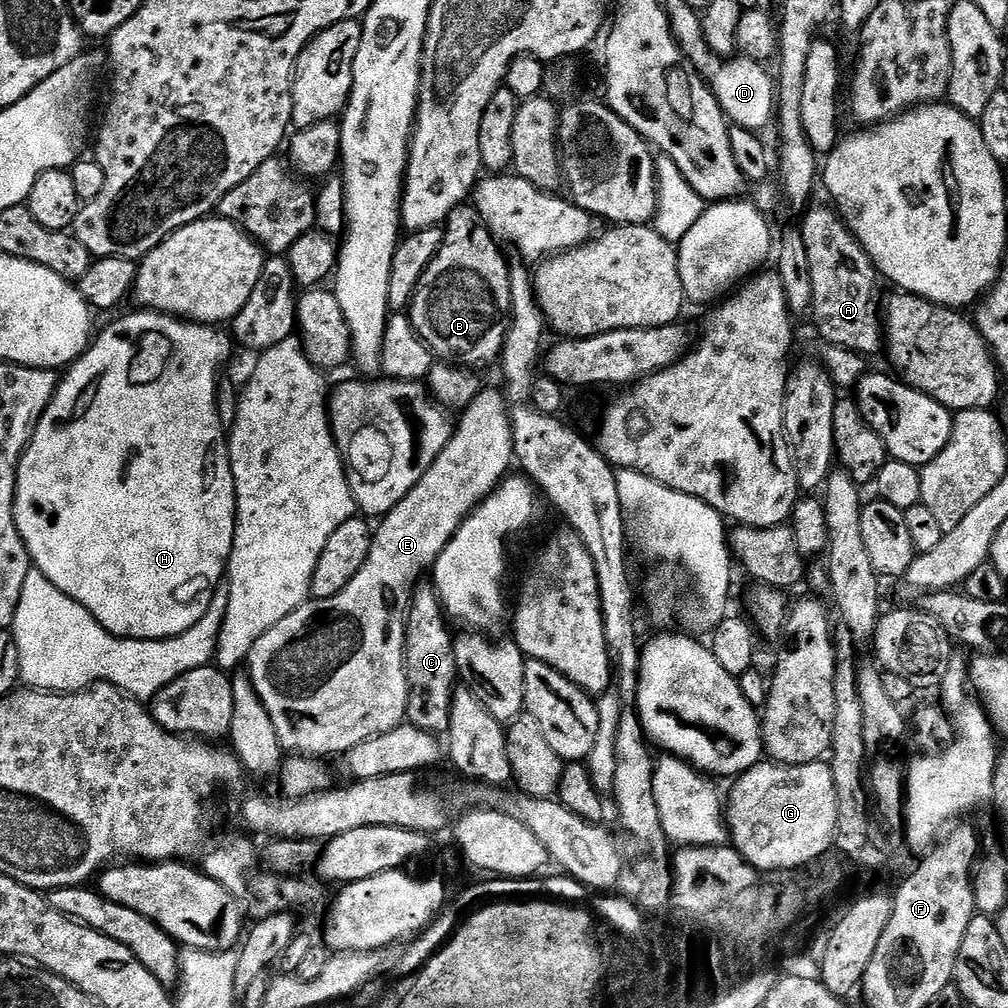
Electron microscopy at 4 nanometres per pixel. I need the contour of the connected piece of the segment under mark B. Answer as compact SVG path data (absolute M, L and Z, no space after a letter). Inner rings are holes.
M465 202L449 214L444 244L422 274L410 305L414 330L433 357L469 370L480 370L483 364L501 359L512 311L510 264L504 261L491 230L479 224L475 210Z

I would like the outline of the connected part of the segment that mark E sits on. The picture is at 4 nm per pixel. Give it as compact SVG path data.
M485 387L468 403L468 407L459 413L459 416L460 421L458 419L455 421L450 442L446 442L442 454L438 454L438 458L434 458L430 470L426 470L426 474L422 474L422 478L414 486L414 490L410 490L406 494L406 498L402 498L402 502L398 502L398 506L394 506L394 510L390 510L382 517L377 523L380 525L375 525L370 554L366 554L366 562L360 567L358 574L354 574L354 578L350 578L347 586L338 594L321 600L309 599L302 606L298 606L290 614L286 614L286 618L282 618L282 622L278 622L278 626L270 626L270 630L266 630L266 634L262 634L262 638L258 638L258 642L254 642L246 661L246 675L251 680L262 706L266 706L266 714L270 714L270 722L274 722L274 730L280 739L280 747L285 753L313 758L329 758L328 756L336 756L339 752L340 755L347 754L354 746L358 746L358 742L366 742L366 738L386 734L386 730L394 730L399 724L405 723L408 714L408 679L404 665L404 623L408 620L408 603L412 600L412 593L415 591L418 581L423 577L420 575L423 572L425 575L426 570L431 569L435 564L442 554L442 550L446 550L450 538L454 538L454 534L462 526L464 519L476 509L485 497L491 494L492 489L501 480L509 475L508 467L513 467L514 464L510 405L499 387Z

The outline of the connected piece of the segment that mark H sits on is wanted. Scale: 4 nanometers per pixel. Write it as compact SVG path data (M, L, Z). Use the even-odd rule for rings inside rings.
M135 311L130 313L129 316L122 317L121 320L114 321L101 336L99 333L89 343L88 349L59 377L56 393L52 396L52 401L46 406L46 410L34 430L32 441L20 456L20 464L16 468L16 493L12 505L14 506L14 522L18 526L18 534L26 546L28 559L34 565L35 571L41 572L51 584L58 586L58 590L62 590L62 594L74 598L74 602L81 604L100 625L115 636L125 636L128 640L165 640L171 636L181 636L183 632L190 630L190 626L194 626L194 622L198 622L198 618L202 618L202 614L206 614L206 610L212 601L212 595L215 594L217 586L225 579L228 559L232 557L232 543L236 529L236 487L234 486L232 463L228 457L226 429L220 424L218 410L216 409L216 385L222 376L220 363L231 354L234 344L227 331L217 330L207 324L193 324L191 320L185 320L179 316L170 316L166 312Z

